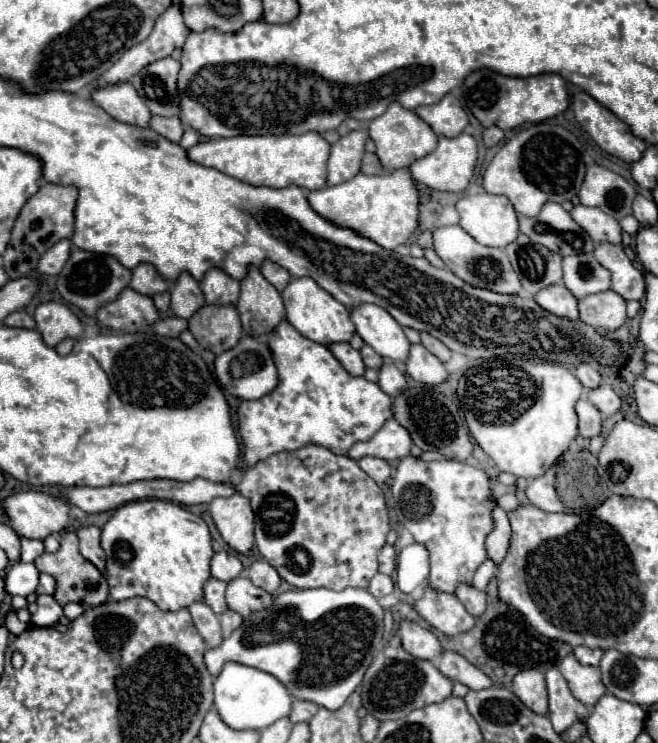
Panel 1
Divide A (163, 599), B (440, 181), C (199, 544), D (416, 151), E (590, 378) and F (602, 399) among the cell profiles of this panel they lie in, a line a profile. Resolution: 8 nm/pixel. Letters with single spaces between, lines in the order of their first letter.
A C
B
D
E
F

